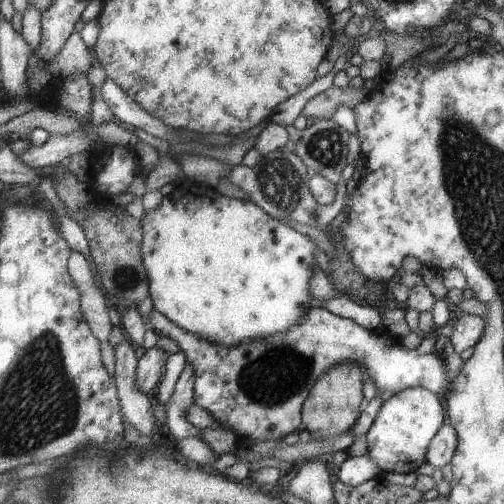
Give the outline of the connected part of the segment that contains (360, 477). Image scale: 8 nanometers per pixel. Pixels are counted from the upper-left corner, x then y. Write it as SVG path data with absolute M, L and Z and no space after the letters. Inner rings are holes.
M367 454L347 456L337 468L338 480L352 487L377 478L379 474L383 474L383 472Z

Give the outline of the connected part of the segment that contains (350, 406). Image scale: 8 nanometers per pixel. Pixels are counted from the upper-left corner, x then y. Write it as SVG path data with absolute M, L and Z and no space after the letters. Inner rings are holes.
M337 363L326 373L320 374L308 390L301 412L301 425L310 432L313 440L332 438L348 431L348 428L355 424L356 418L360 415L361 384L363 384L363 369L357 363Z

